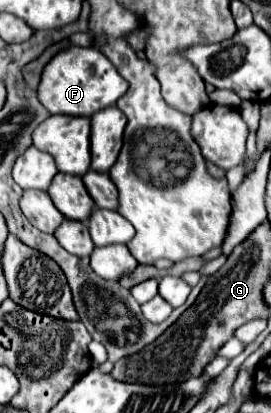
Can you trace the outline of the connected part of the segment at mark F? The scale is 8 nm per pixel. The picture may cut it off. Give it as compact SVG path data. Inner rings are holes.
M69 47L57 53L43 69L39 83L39 101L49 113L91 117L93 113L111 107L127 91L129 83L115 71L113 63L97 47Z

